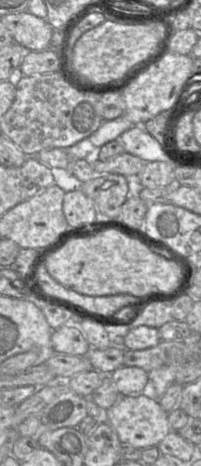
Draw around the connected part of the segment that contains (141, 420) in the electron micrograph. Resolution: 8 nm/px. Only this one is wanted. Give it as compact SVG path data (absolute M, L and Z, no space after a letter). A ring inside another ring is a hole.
M145 394L120 396L117 402L107 409L107 414L107 422L117 434L121 444L139 450L158 446L171 431L168 413L160 405L159 399L152 399Z

